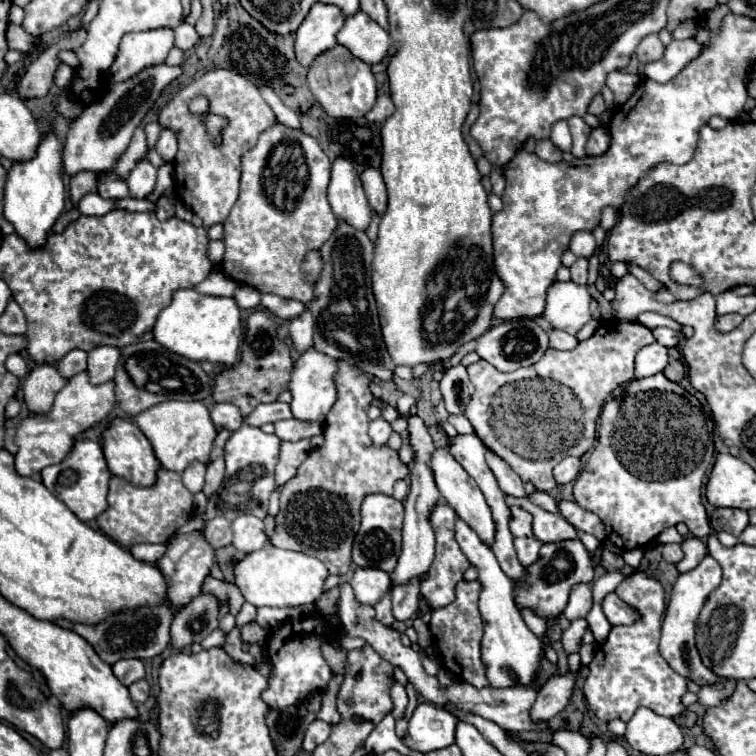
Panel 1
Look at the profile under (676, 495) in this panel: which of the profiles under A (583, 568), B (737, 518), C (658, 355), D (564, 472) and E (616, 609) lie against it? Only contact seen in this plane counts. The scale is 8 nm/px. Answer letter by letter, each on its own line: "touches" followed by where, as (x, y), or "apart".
A: apart
B: touches (709, 525)
C: touches (648, 376)
D: touches (579, 473)
E: apart

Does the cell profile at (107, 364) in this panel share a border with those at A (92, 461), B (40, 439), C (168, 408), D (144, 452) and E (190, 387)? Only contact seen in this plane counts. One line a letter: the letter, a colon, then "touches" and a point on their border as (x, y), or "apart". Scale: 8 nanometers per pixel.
A: apart
B: touches (95, 383)
C: apart
D: apart
E: touches (117, 363)

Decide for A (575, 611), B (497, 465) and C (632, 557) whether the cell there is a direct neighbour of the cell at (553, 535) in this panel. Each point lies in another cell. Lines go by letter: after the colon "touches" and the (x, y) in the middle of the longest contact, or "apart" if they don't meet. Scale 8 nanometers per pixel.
A: apart
B: touches (515, 496)
C: apart

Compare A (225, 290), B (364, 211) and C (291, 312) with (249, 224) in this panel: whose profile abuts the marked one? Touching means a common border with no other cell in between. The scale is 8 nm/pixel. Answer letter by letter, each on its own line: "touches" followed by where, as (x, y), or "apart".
A: touches (229, 276)
B: touches (326, 194)
C: touches (284, 297)

